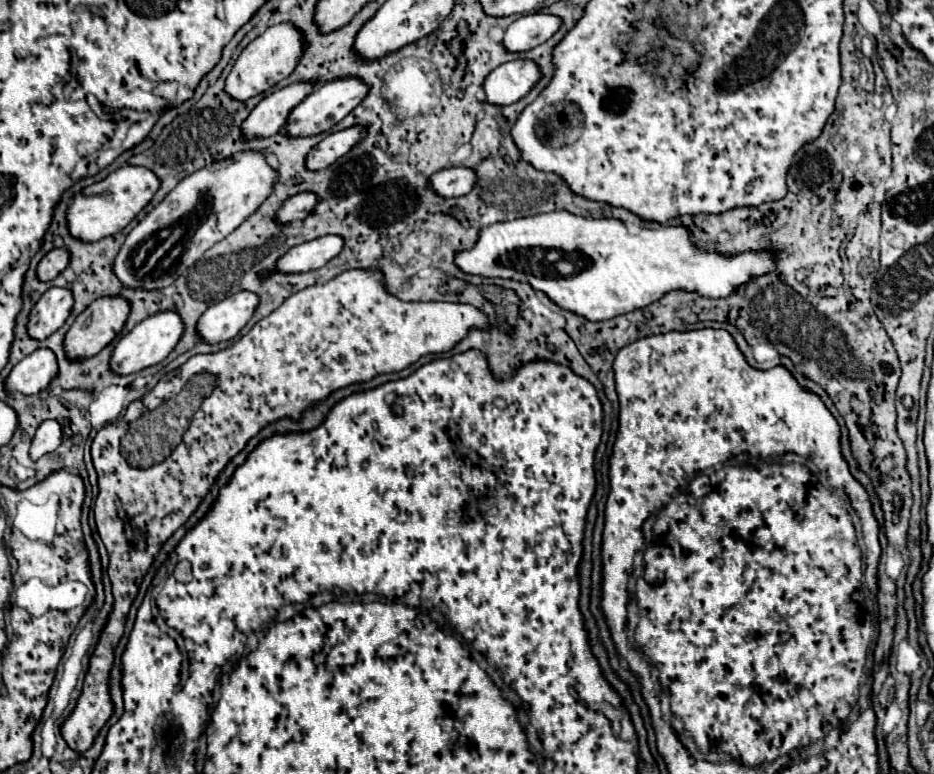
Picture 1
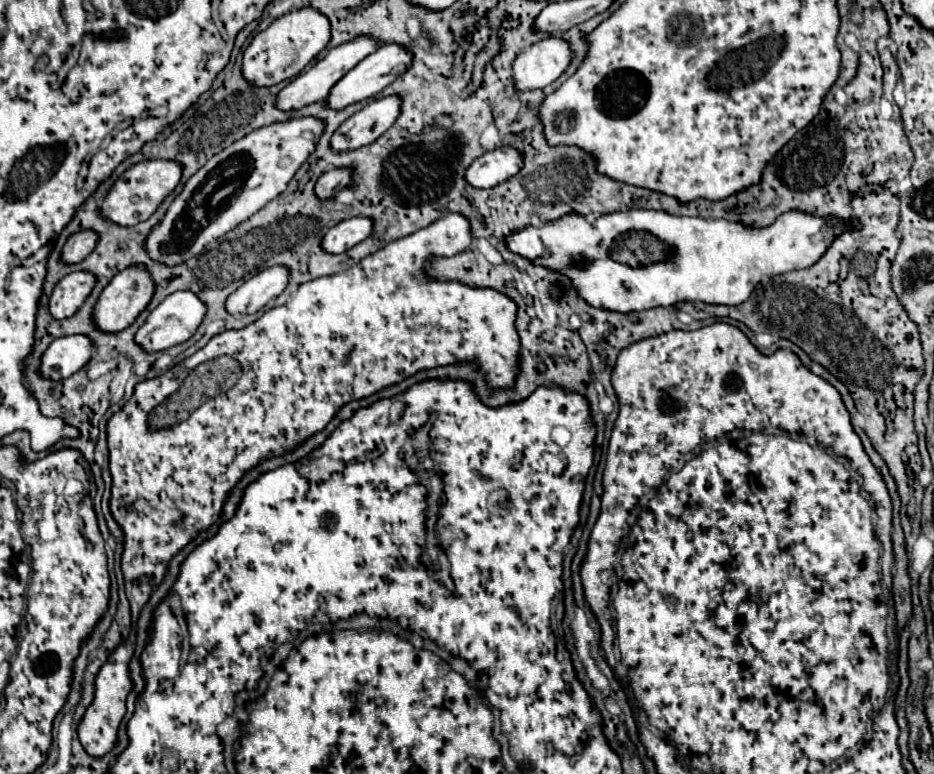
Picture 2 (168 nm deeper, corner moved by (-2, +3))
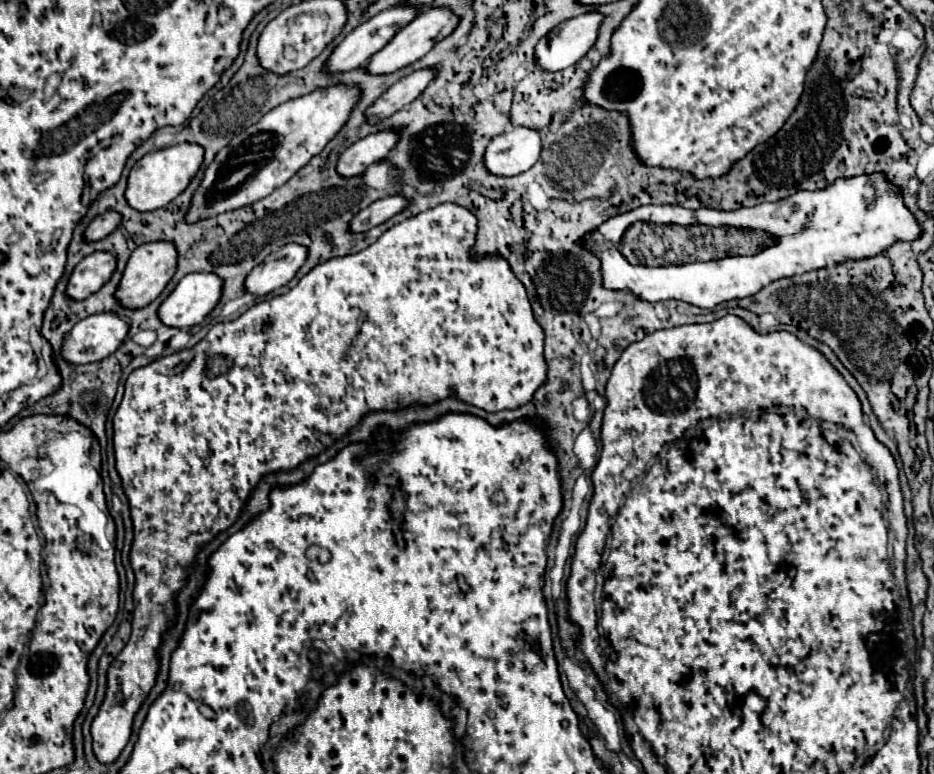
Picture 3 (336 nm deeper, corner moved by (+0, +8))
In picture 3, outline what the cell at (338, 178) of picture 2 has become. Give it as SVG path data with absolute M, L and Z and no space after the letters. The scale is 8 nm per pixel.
M393 129L377 131L373 135L359 139L339 157L337 163L339 175L343 177L361 175L369 165L383 161L389 155L389 151L395 147L395 143L397 143L397 131Z

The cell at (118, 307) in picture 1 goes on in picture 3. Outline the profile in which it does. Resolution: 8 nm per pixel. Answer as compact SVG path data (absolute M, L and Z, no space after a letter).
M153 241L153 243L143 243L133 251L133 255L127 261L123 279L117 287L117 299L131 309L141 309L149 305L153 299L161 295L161 291L167 287L171 277L177 271L177 249L171 241Z

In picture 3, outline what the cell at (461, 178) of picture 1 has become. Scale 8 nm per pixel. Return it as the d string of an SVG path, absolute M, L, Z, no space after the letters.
M511 127L491 139L485 165L493 175L519 175L533 167L541 155L541 135L529 127Z

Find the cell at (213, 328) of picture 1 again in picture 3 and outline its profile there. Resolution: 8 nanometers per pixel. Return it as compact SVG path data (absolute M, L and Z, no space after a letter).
M287 243L285 247L279 247L247 275L247 291L255 295L267 295L273 289L287 285L305 263L307 253L309 249L299 243Z

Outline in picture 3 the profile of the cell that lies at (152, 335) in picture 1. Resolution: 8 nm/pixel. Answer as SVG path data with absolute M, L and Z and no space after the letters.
M189 273L161 303L159 317L169 327L187 329L205 319L221 299L221 277L213 273Z

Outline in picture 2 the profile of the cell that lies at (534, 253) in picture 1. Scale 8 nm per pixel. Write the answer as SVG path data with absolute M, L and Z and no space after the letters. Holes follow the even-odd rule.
M657 210L613 212L593 222L577 212L567 212L557 220L539 226L529 224L509 232L505 236L505 248L531 260L535 266L567 276L577 296L589 306L625 314L655 306L671 306L683 300L729 306L741 304L763 276L785 274L815 264L831 240L845 228L847 226L837 218L819 218L803 212L785 212L771 226L759 230L729 220L671 216ZM631 228L651 232L651 236L663 240L667 248L675 248L675 256L643 268L615 264L615 260L607 256L607 248L611 248L611 240L615 240L619 232L631 232Z

